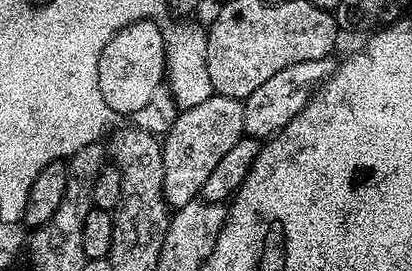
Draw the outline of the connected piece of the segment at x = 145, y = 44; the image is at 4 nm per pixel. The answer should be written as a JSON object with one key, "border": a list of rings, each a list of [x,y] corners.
{"border":[[[142,19],[131,23],[112,37],[105,45],[99,58],[99,84],[103,103],[116,116],[131,115],[143,111],[151,103],[151,98],[165,83],[167,46],[163,40],[163,29],[158,22]]]}

